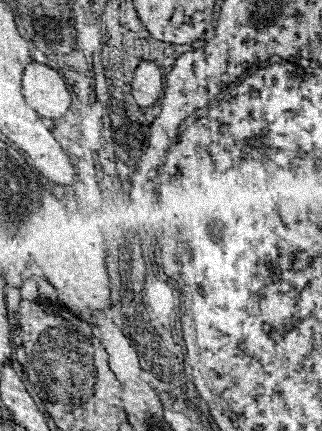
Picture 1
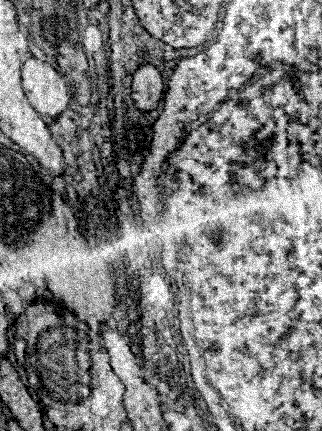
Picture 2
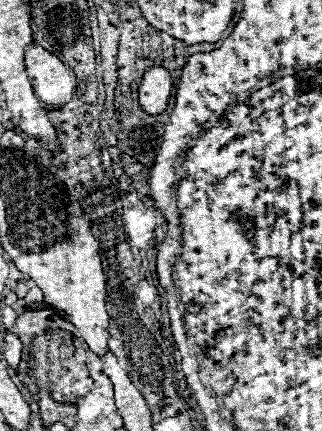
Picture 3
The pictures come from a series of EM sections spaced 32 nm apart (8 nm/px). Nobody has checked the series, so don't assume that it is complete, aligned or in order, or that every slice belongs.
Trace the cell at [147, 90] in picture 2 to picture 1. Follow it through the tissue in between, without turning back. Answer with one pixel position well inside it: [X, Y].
[147, 83]

